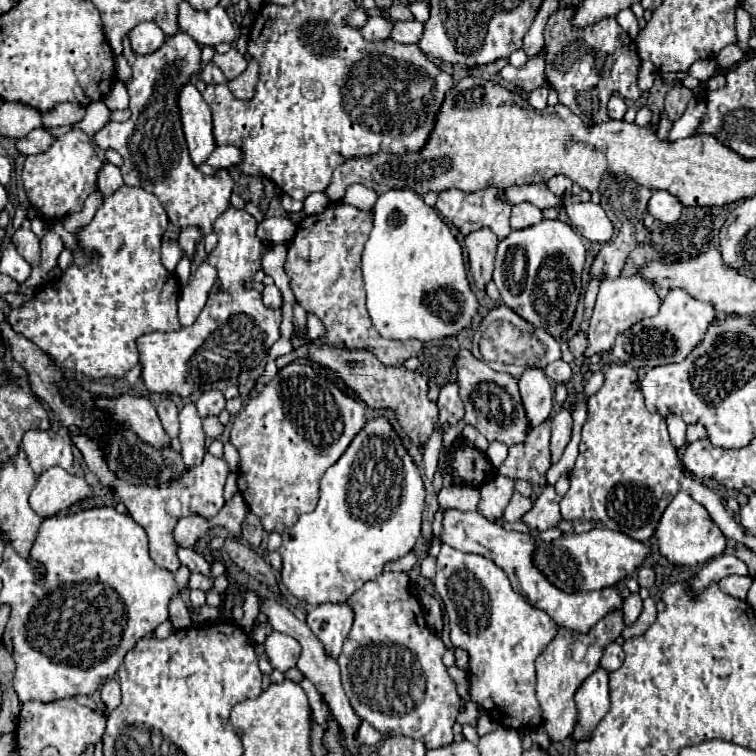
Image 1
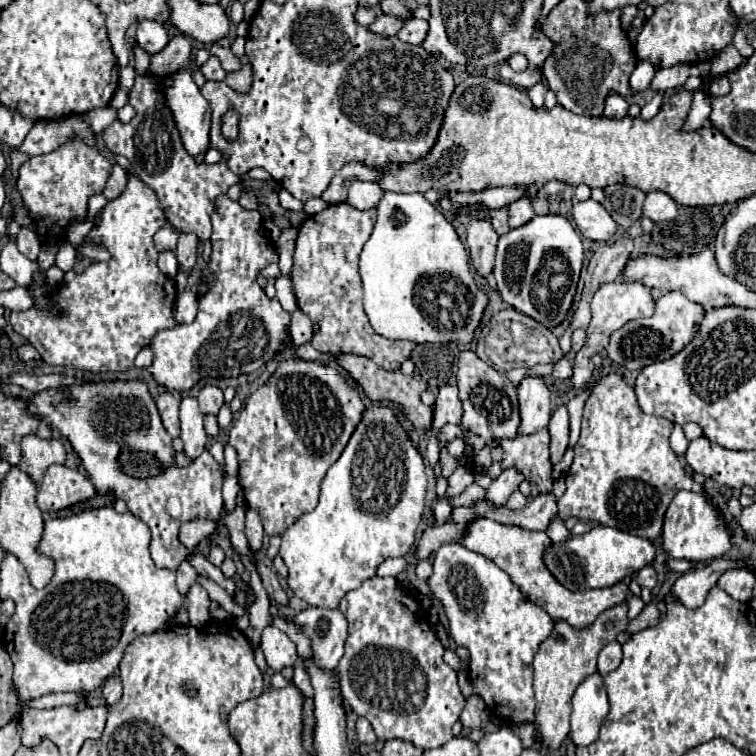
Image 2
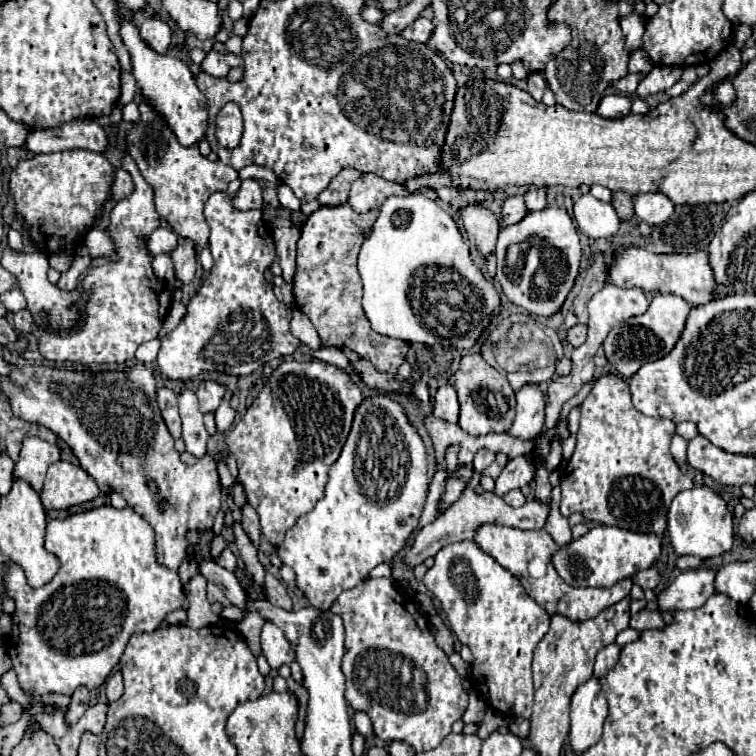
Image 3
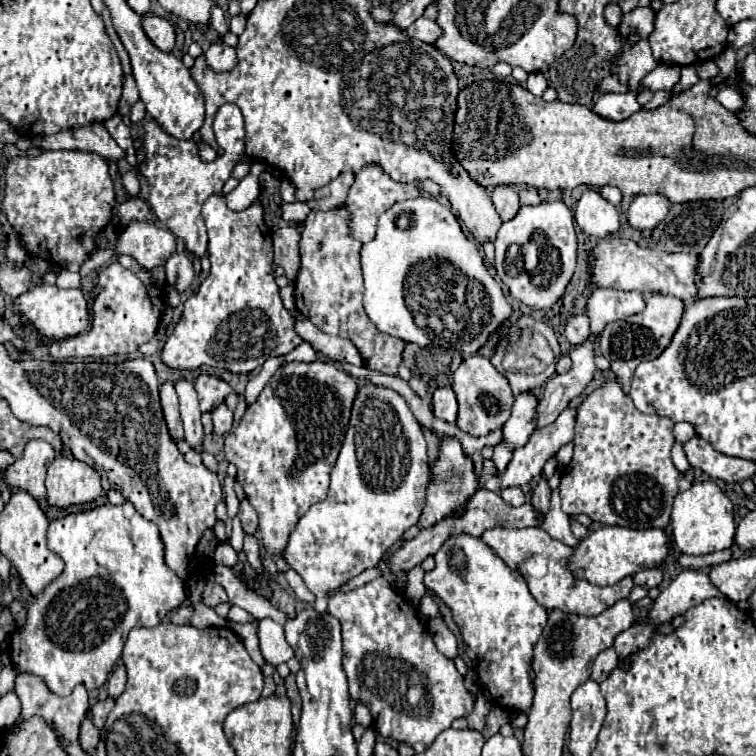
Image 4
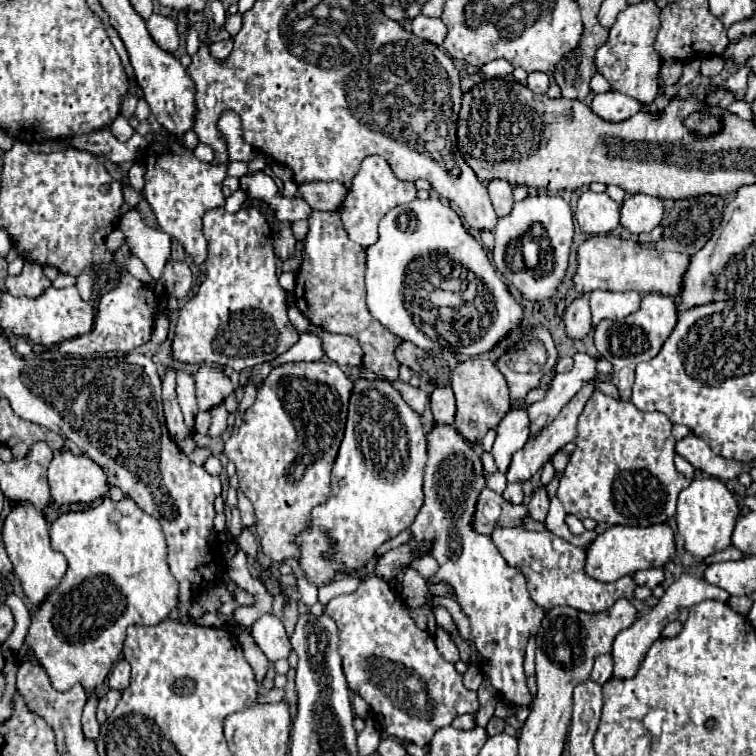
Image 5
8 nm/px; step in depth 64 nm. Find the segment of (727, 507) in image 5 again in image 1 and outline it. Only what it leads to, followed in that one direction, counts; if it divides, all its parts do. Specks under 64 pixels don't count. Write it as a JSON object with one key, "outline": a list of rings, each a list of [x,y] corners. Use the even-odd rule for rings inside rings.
{"outline":[[[678,492],[674,496],[674,500],[668,504],[668,508],[664,510],[664,514],[656,526],[654,538],[658,542],[660,554],[668,562],[672,562],[674,566],[680,566],[680,568],[694,568],[698,564],[704,564],[710,558],[722,554],[726,548],[726,538],[720,532],[720,528],[710,520],[704,506],[700,506],[686,492]]]}

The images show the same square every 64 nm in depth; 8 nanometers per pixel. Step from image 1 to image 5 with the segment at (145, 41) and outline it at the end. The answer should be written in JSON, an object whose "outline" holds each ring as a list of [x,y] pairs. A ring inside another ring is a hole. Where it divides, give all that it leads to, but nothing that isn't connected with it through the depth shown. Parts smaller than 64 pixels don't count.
{"outline":[[[152,14],[146,20],[146,28],[150,32],[150,36],[154,38],[154,42],[166,50],[166,52],[174,52],[178,48],[178,30],[176,24],[160,14]]]}

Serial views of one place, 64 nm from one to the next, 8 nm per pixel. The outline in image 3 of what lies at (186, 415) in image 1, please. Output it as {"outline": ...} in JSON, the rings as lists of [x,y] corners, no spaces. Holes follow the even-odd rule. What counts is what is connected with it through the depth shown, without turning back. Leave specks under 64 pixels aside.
{"outline":[[[186,390],[178,396],[180,404],[180,418],[182,418],[182,440],[186,444],[186,452],[194,456],[206,454],[206,440],[208,432],[202,422],[202,412],[198,408],[198,398],[192,390]]]}

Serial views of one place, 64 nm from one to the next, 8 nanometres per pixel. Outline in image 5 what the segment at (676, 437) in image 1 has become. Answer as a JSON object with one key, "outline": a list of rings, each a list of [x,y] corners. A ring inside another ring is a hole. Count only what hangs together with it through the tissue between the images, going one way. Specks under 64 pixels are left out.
{"outline":[[[676,454],[676,456],[674,456],[674,464],[676,464],[676,470],[678,470],[680,474],[684,474],[688,480],[694,478],[694,468],[692,468],[692,464],[690,464],[686,458],[682,458],[680,454]]]}

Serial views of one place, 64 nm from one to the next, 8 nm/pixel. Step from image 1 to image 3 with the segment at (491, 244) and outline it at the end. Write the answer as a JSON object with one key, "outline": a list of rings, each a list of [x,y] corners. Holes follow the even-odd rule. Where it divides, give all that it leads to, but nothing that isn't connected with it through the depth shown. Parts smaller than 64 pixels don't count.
{"outline":[[[470,204],[460,210],[464,220],[464,230],[468,234],[470,244],[476,244],[476,250],[488,260],[494,252],[496,236],[498,236],[498,218],[486,210],[482,204]]]}

